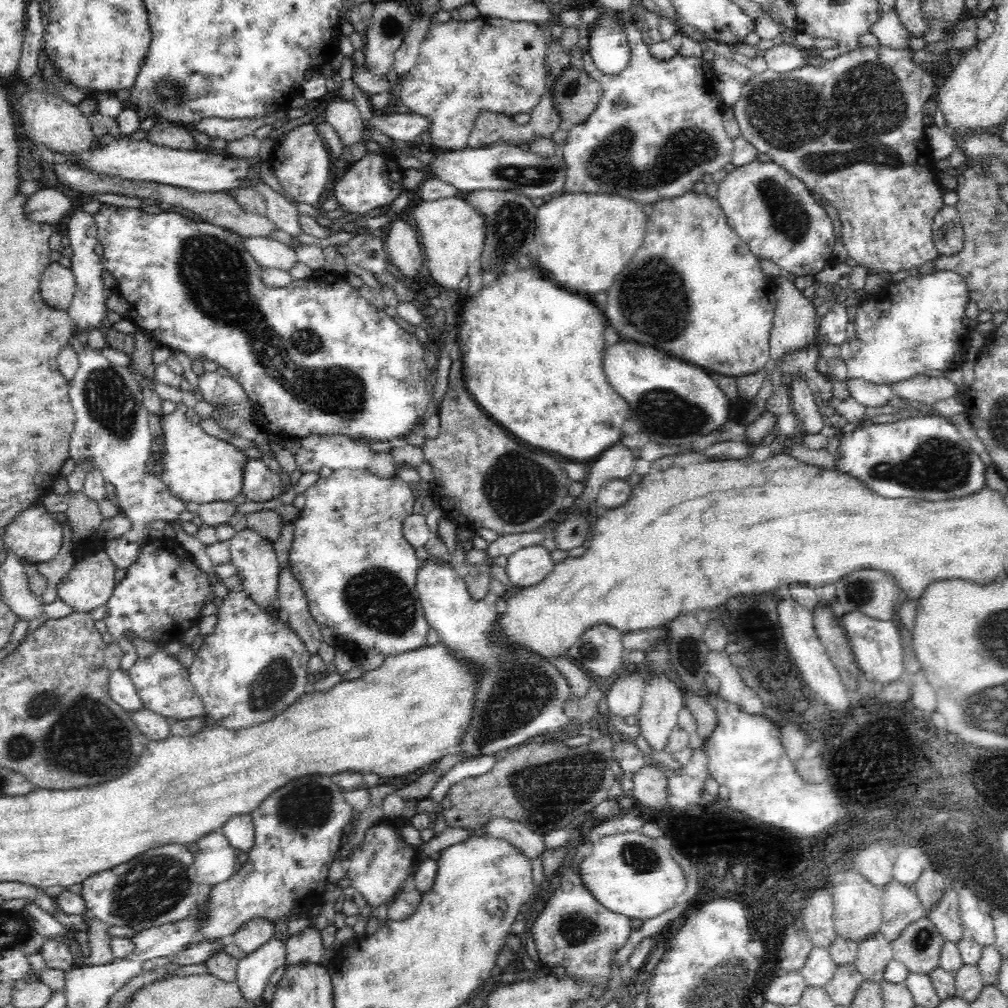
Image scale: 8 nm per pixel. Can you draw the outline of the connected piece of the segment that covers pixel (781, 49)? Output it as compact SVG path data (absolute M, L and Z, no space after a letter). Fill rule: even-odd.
M790 42L774 45L761 54L766 60L768 69L778 73L794 71L809 64L808 53Z

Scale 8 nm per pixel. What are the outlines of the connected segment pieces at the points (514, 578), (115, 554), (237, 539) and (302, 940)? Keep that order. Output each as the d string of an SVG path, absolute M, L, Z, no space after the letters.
M540 544L515 550L504 569L514 586L529 587L542 582L554 570L554 564L550 552Z
M71 336L69 345L77 352L79 367L72 380L69 380L69 398L75 411L74 430L69 442L69 458L78 462L89 461L98 468L100 474L104 474L103 480L116 486L116 494L120 500L121 512L127 516L131 523L131 529L123 536L110 540L106 546L106 553L116 568L128 568L138 560L142 547L146 544L147 524L153 520L163 520L182 524L178 519L185 509L185 502L170 493L169 486L160 480L161 475L146 470L146 462L151 456L152 434L148 429L148 411L143 404L143 388L134 379L127 367L114 366L100 351L90 347L84 347L78 341L78 336Z
M245 528L239 532L236 531L236 535L230 538L229 553L231 554L231 563L237 568L240 578L242 578L244 589L249 591L252 598L262 607L266 607L267 604L278 604L280 567L278 567L278 558L273 542L262 538L257 531Z
M310 923L302 932L287 938L286 965L320 963L324 954L322 935Z

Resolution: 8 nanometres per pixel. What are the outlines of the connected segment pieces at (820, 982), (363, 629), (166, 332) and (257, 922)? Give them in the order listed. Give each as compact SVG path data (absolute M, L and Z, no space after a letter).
M814 946L800 973L804 977L807 986L825 987L834 978L836 968L837 964L831 957L829 950Z
M340 469L332 471L331 475L326 478L320 477L303 494L306 497L306 502L300 510L298 518L294 520L294 542L289 551L289 565L290 569L292 569L292 575L296 576L296 579L300 581L300 585L304 589L304 593L306 593L310 615L316 619L319 625L332 628L336 632L338 640L342 643L342 647L350 652L355 659L364 659L365 652L369 650L378 651L384 656L390 656L426 646L426 635L428 630L430 630L430 625L426 620L415 583L418 570L421 569L421 561L416 557L416 549L406 541L402 528L405 518L414 514L412 507L417 499L411 486L408 486L406 481L402 481L396 475L390 478L382 478L368 469Z
M102 203L93 214L97 228L97 241L103 246L101 266L114 275L118 283L114 290L122 296L129 305L129 312L134 315L132 322L140 330L150 333L158 344L171 347L173 352L185 352L189 358L208 359L217 362L230 371L231 377L238 381L253 408L256 410L254 419L256 425L262 428L265 434L272 433L281 438L298 437L303 439L312 434L320 436L326 434L350 434L352 438L377 438L378 441L389 440L400 442L407 434L415 431L415 424L424 420L429 414L430 398L434 394L434 370L428 369L424 362L424 349L418 338L398 324L395 318L390 318L384 309L368 304L368 300L360 295L358 289L348 282L338 280L336 284L318 284L312 276L304 280L293 280L292 284L284 287L268 287L262 281L262 266L246 250L244 238L238 233L230 232L222 226L211 222L196 222L178 212L160 212L148 214L143 209L125 208L112 204Z
M259 916L247 920L241 927L236 928L231 944L236 944L247 955L262 946L272 935L274 935L274 923Z

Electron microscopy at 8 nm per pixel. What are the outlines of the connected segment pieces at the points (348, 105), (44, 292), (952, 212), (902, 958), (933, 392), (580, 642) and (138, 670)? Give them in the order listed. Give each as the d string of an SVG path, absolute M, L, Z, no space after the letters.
M339 96L338 100L331 101L325 109L325 120L334 127L343 146L361 141L364 125L360 110L352 99Z
M52 262L41 275L39 292L50 307L68 310L76 292L76 282L71 268Z
M945 204L934 216L933 239L940 256L950 257L962 250L966 242L956 207Z
M926 916L909 924L891 945L893 959L902 962L909 972L930 974L939 967L945 938Z
M914 376L909 380L892 384L893 393L910 401L931 405L946 398L955 397L956 384L946 377Z
M599 623L587 627L565 655L586 673L608 679L618 668L624 667L622 636L621 630Z
M158 646L158 652L154 652L152 656L137 660L128 673L144 709L178 721L205 715L203 702L190 682L189 670L182 666L178 657L168 655L162 646Z

